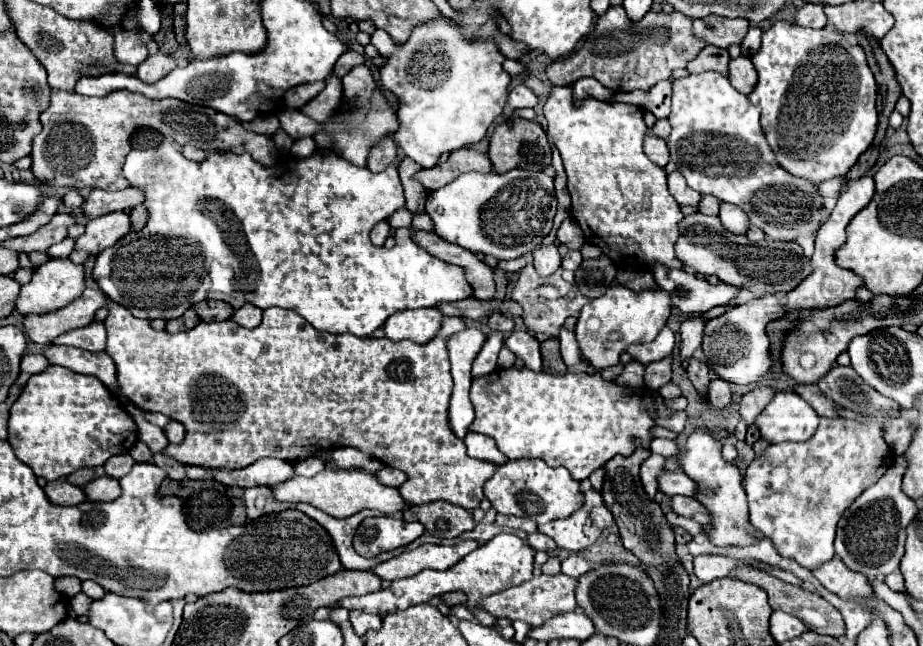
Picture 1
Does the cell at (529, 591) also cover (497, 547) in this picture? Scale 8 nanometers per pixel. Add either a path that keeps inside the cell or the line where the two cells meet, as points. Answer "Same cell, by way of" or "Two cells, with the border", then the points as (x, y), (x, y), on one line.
Two cells, with the border (497, 619), (493, 614), (479, 607), (480, 602), (488, 596), (502, 592), (502, 590), (523, 584), (531, 580), (533, 576)

